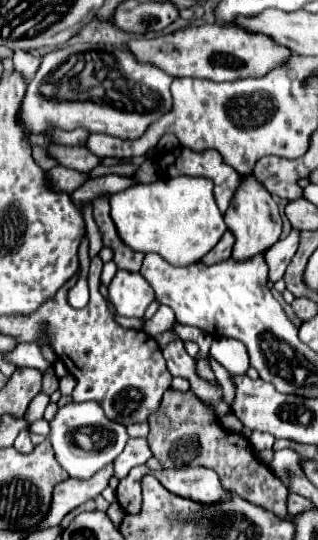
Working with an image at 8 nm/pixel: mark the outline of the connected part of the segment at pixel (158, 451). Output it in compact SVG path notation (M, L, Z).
M169 388L161 400L161 406L157 412L149 416L151 432L147 436L147 442L151 446L153 456L161 462L163 468L183 468L183 466L205 466L219 474L221 484L227 492L237 494L245 498L251 504L257 504L265 510L271 510L273 514L279 514L279 518L287 518L287 488L283 482L271 472L271 468L255 456L251 444L243 434L225 430L219 424L219 418L207 410L207 402L199 402L195 394L181 392Z

